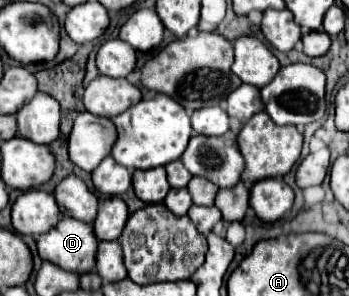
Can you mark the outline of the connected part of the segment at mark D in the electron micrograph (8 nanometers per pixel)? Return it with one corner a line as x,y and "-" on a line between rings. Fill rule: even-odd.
63,217
55,227
37,239
37,251
41,259
81,275
95,269
97,239
89,223

